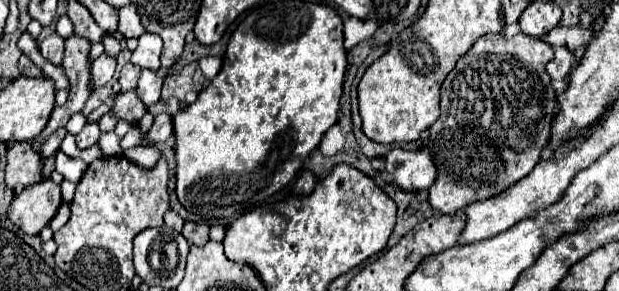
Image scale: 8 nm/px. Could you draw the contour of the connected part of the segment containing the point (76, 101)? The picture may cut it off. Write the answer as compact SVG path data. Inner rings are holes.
M74 33L70 37L64 39L64 61L62 67L72 83L70 89L70 97L62 107L56 107L56 111L52 113L44 133L34 139L34 149L40 151L40 139L46 139L48 133L52 133L54 129L66 127L66 123L70 121L70 117L78 111L82 111L86 99L90 97L88 91L88 75L90 75L90 63L88 63L88 51L90 51L90 43L84 41L82 37L74 37Z

